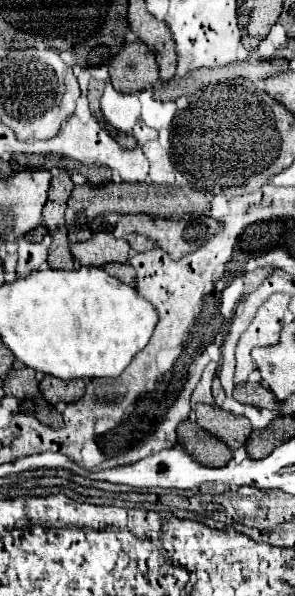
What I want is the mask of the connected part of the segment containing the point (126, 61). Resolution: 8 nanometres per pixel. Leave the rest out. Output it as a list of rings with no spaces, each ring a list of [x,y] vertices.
[[[142,41],[124,45],[110,61],[108,69],[112,85],[120,93],[144,91],[160,79],[154,53]]]

